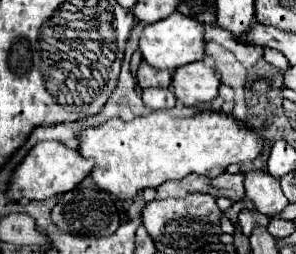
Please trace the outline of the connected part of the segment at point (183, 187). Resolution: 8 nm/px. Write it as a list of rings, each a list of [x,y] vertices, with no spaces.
[[[221,174],[217,178],[205,178],[205,176],[187,176],[183,180],[175,180],[175,182],[165,182],[163,186],[157,188],[157,198],[183,198],[185,194],[213,194],[213,198],[217,196],[225,196],[233,202],[239,202],[241,198],[245,198],[245,188],[243,188],[243,174]]]

